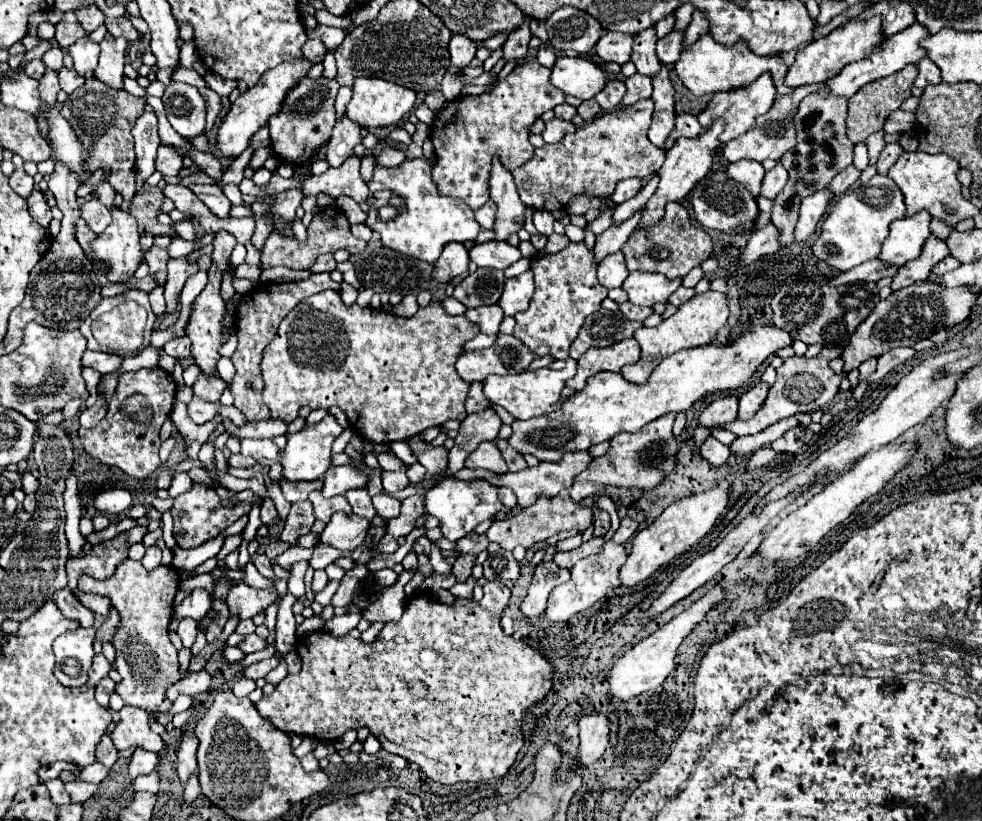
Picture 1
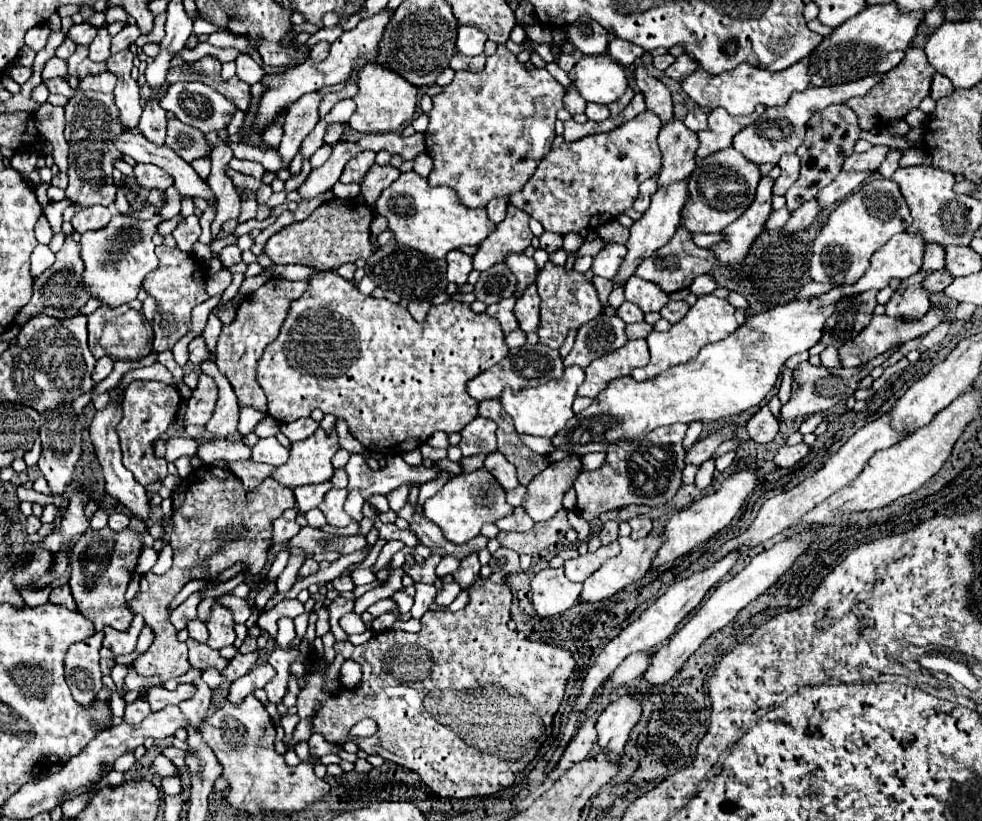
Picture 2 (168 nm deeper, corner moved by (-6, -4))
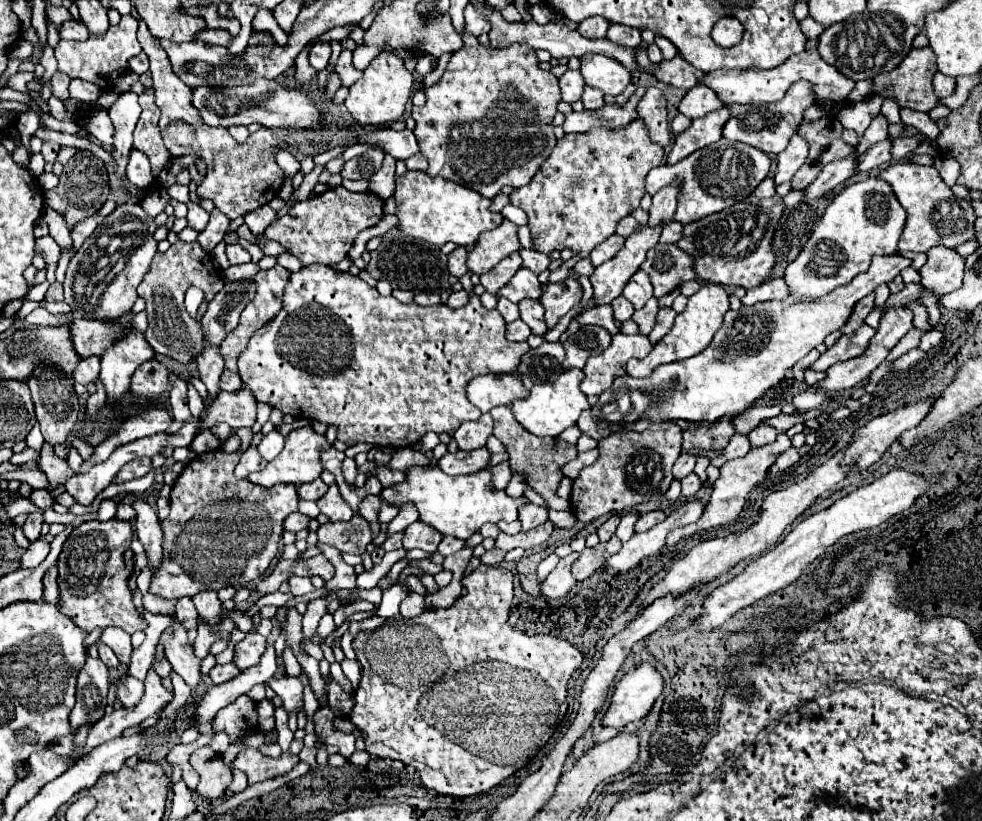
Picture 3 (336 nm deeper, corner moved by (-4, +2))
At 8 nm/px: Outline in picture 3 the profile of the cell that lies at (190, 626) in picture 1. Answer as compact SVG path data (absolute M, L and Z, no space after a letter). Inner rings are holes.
M181 597L181 599L177 601L175 617L177 617L177 621L179 621L185 629L195 629L195 627L197 627L197 609L195 609L191 597Z

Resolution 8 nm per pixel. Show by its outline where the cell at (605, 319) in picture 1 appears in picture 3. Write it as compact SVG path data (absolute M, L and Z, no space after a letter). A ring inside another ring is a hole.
M581 325L577 333L569 335L563 343L565 347L565 369L583 369L591 355L605 351L611 345L611 333L601 325Z

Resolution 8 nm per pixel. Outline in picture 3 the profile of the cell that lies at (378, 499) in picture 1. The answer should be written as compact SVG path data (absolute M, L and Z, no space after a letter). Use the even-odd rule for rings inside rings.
M381 499L381 509L379 509L379 521L381 521L381 523L393 521L393 517L395 517L397 513L399 513L397 505L391 505L389 501L383 501L383 499Z

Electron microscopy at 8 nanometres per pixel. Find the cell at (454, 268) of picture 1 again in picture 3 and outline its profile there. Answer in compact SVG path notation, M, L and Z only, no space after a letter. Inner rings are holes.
M457 247L455 251L451 251L451 253L449 253L449 265L447 265L447 267L449 267L449 273L455 275L455 277L467 275L469 269L467 269L465 261L467 261L467 251L465 251L465 247Z

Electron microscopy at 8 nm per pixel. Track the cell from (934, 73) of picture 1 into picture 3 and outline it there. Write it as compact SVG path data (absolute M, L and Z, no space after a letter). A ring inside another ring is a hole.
M937 71L933 77L933 87L935 87L935 95L939 99L945 99L955 91L955 77L949 77L949 75L943 75Z

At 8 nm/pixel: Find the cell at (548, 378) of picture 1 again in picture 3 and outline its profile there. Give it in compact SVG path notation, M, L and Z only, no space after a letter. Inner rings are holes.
M567 369L563 371L555 383L545 383L545 385L533 385L529 397L525 399L515 399L511 403L511 411L515 419L533 435L539 437L557 437L563 429L571 427L577 423L579 415L583 409L589 409L587 397L581 393L579 383L583 381L583 371L581 369Z

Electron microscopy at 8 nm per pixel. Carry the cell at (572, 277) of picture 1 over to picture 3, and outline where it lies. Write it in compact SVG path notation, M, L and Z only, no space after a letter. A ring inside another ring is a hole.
M565 279L563 283L541 285L541 303L545 307L545 323L551 331L563 315L567 315L575 305L581 303L583 291L575 279Z

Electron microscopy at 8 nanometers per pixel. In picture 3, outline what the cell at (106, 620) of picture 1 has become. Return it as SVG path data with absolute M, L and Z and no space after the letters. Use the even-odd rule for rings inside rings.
M105 627L103 635L101 635L101 641L113 649L113 653L119 657L119 661L123 665L129 665L131 651L133 651L129 633L125 633L123 629L117 629L117 627Z

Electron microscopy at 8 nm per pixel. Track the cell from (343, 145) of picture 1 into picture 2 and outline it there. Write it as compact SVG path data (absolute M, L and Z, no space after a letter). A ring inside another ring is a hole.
M373 151L359 153L355 159L351 159L347 163L339 181L341 183L361 183L363 177L367 175L367 171L373 167L373 163L375 163L375 153Z

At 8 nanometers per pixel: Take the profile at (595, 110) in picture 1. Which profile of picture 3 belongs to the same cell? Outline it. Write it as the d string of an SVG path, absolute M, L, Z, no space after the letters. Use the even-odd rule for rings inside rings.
M585 87L585 93L583 93L581 101L583 101L585 109L601 109L605 105L603 93L599 89L589 89L589 87Z

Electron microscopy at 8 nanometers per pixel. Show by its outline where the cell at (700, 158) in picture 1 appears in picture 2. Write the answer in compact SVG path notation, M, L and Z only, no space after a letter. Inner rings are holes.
M677 181L677 183L671 183L667 187L659 187L657 193L653 195L651 199L651 207L643 213L643 217L639 221L633 223L631 227L631 237L629 241L625 243L627 245L627 255L625 255L625 261L623 265L619 267L617 271L617 277L613 279L613 283L619 283L619 285L625 285L627 279L631 275L635 275L635 267L639 267L639 263L643 259L647 259L649 255L653 255L659 247L663 247L665 243L671 241L671 235L675 235L677 227L679 227L679 219L681 219L681 209L687 201L687 181Z

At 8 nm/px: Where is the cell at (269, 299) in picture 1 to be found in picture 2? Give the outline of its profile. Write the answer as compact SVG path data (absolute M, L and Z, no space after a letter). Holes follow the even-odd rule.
M273 277L267 283L263 283L257 291L253 291L249 297L245 297L243 303L239 305L237 319L231 325L223 327L215 347L215 363L219 371L229 379L239 399L239 407L255 407L263 413L267 411L267 399L255 379L255 367L263 355L263 347L271 343L275 335L279 335L279 329L287 317L291 301L295 301L305 289L307 281L287 281Z

